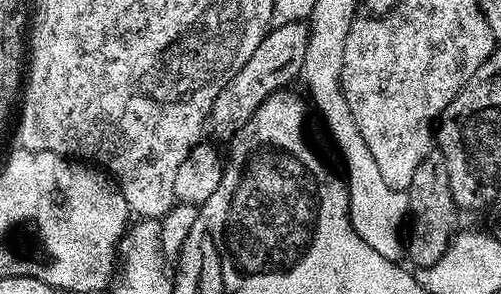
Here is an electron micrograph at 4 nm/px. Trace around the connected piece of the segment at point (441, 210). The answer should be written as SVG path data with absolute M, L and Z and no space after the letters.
M439 151L430 152L419 167L415 167L415 176L411 178L408 190L409 194L409 216L407 218L407 257L413 260L414 266L426 266L435 263L446 251L449 241L458 232L457 216L459 210L455 199L451 195L451 179L447 175L447 163Z

